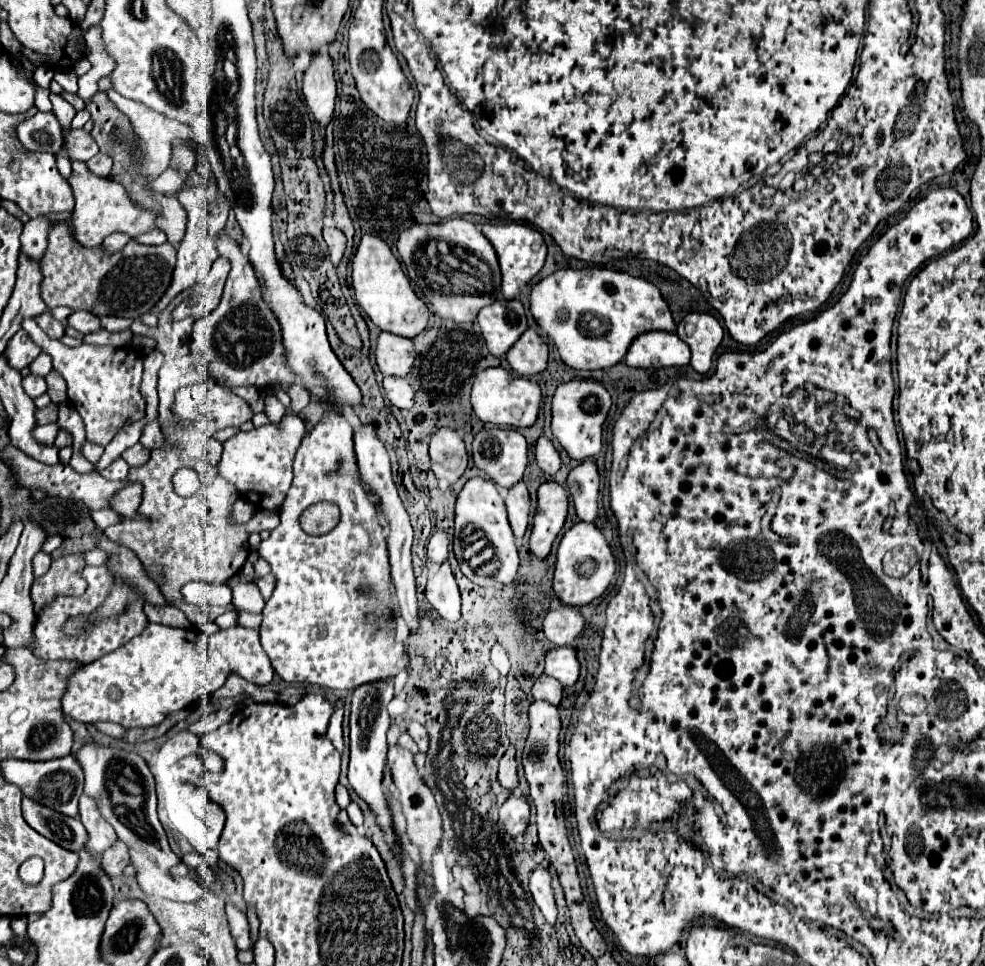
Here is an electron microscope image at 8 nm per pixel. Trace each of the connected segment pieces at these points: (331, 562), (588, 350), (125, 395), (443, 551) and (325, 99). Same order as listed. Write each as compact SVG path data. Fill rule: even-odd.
M326 411L320 423L304 437L294 459L294 481L280 509L280 525L260 543L258 553L268 561L276 577L274 593L262 611L264 621L260 625L260 641L272 667L284 681L316 683L330 689L354 689L368 681L392 679L398 675L398 661L404 657L404 647L394 639L396 623L376 631L364 621L364 615L370 611L386 615L394 613L394 603L390 599L390 565L384 529L378 521L376 507L360 481L354 431L340 413ZM318 501L336 503L340 507L340 523L330 533L312 537L300 529L298 517L306 507Z
M584 267L584 269L560 269L546 279L538 281L530 293L530 313L536 323L552 337L560 359L572 369L608 369L624 359L634 337L646 331L676 331L676 323L670 315L668 303L662 299L660 291L642 277L632 277L628 273Z
M24 319L22 329L32 337L44 353L52 357L54 371L60 373L68 385L68 401L74 403L74 409L80 413L86 425L86 441L106 447L112 437L128 423L144 417L144 399L138 391L142 379L142 357L130 347L114 345L86 345L66 347L56 339L50 339L34 319Z
M442 533L442 537L434 535L428 541L428 561L442 565L446 561L446 557L448 557L448 539L446 539L446 535L444 533Z
M320 51L316 53L316 57L312 57L310 69L304 75L302 93L304 93L306 105L312 111L318 127L326 129L328 123L332 121L334 99L336 99L334 67L326 51Z

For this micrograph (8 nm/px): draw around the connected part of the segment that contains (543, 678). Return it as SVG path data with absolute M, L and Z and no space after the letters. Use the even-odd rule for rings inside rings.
M540 675L532 687L532 695L534 699L544 699L550 705L558 705L562 699L562 685L548 675Z

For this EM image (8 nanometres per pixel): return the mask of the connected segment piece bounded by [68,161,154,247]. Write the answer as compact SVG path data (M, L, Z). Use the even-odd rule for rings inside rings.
M82 161L72 163L72 175L68 177L68 183L70 183L74 199L76 199L74 217L72 217L74 233L76 233L76 239L84 247L100 245L104 241L104 237L108 237L114 231L124 231L134 239L138 233L146 233L146 231L154 229L154 215L150 211L144 211L144 209L136 207L128 199L126 189L120 183L96 177L88 169L86 163L82 163Z

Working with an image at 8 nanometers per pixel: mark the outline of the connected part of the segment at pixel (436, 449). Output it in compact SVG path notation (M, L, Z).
M440 427L432 433L428 453L432 459L434 475L438 479L446 479L448 483L456 483L468 465L464 441L458 437L454 429L448 427Z

